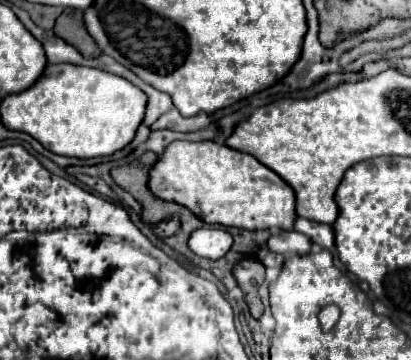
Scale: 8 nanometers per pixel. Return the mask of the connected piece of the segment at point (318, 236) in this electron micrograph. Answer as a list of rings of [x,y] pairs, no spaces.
[[[299,217],[295,221],[293,229],[299,233],[305,233],[313,243],[317,243],[323,249],[331,249],[335,245],[335,233],[333,233],[331,225],[321,225],[317,221],[309,221],[309,219]]]

